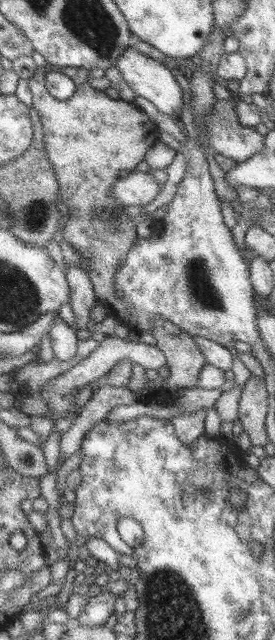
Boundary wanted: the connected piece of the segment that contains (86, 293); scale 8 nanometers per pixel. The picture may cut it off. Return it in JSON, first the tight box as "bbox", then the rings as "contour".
{"bbox":[64,265,95,330],"contour":[[[64,265],[64,276],[69,289],[69,307],[73,312],[77,330],[85,329],[89,319],[89,309],[95,303],[92,283],[88,273],[75,265]]]}

